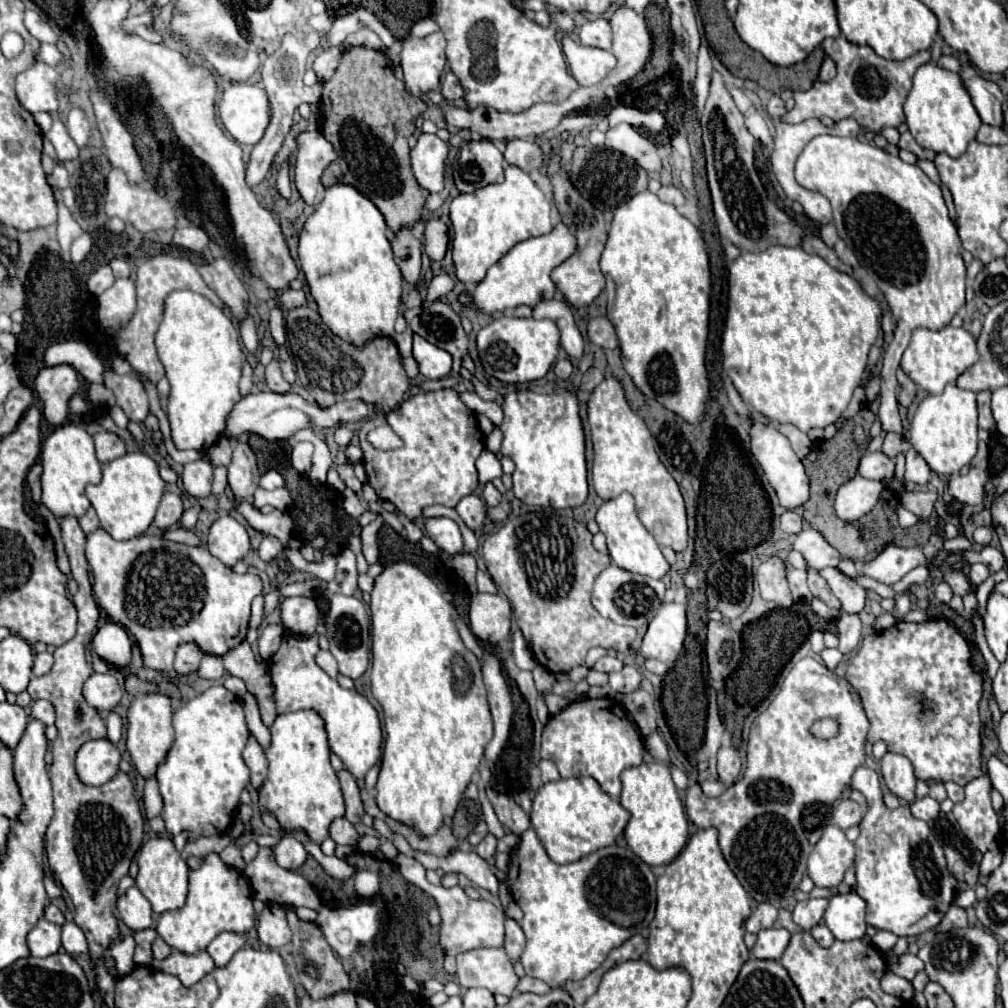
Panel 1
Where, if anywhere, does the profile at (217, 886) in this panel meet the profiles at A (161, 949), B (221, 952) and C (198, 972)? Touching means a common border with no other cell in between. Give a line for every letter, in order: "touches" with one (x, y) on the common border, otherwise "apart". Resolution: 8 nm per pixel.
A: touches (165, 941)
B: touches (227, 931)
C: touches (186, 952)

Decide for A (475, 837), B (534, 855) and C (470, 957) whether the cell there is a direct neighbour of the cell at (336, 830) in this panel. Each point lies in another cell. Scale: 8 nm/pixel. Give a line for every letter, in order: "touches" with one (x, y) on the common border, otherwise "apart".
A: apart
B: apart
C: apart

